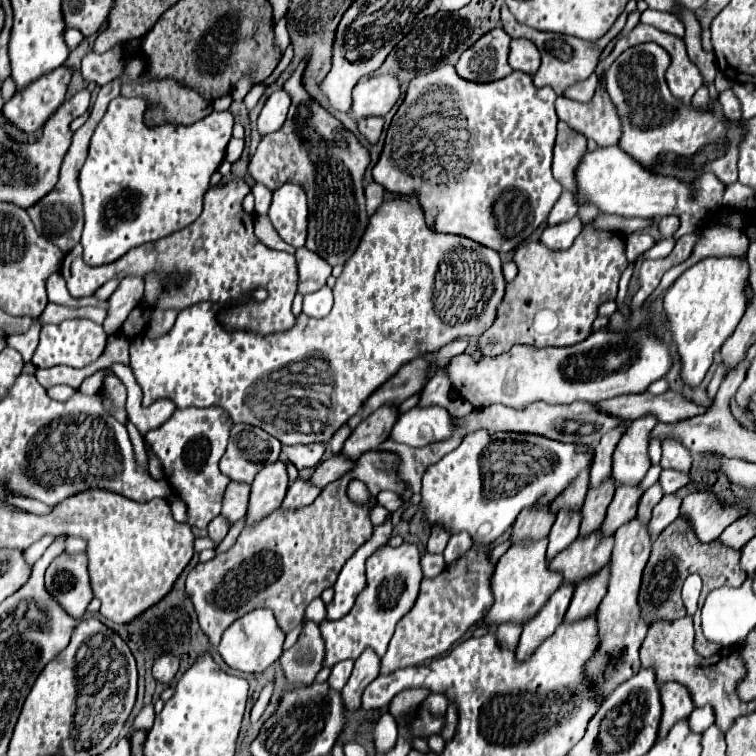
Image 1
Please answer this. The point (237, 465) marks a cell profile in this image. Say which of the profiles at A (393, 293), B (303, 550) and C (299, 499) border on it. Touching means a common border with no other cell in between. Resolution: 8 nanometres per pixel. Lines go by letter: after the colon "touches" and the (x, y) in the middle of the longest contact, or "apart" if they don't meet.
A: touches (261, 429)
B: apart
C: apart

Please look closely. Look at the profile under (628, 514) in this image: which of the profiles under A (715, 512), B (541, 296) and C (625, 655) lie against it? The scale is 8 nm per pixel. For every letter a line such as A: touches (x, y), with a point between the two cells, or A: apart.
A: apart
B: apart
C: touches (623, 525)

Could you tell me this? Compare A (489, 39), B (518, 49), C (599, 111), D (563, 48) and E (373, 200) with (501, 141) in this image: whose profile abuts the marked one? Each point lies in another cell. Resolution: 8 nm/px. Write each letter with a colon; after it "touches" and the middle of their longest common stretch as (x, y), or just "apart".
A: touches (479, 81)
B: touches (522, 71)
C: touches (555, 108)
D: touches (543, 85)
E: touches (379, 183)

